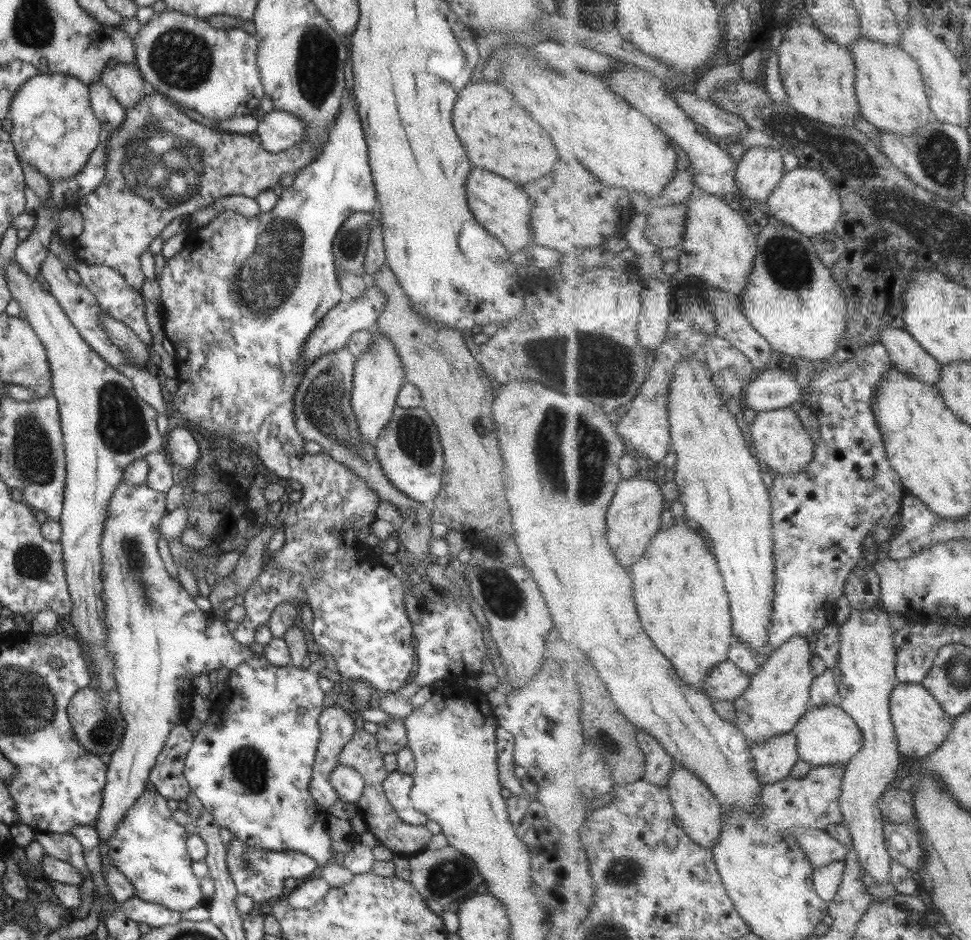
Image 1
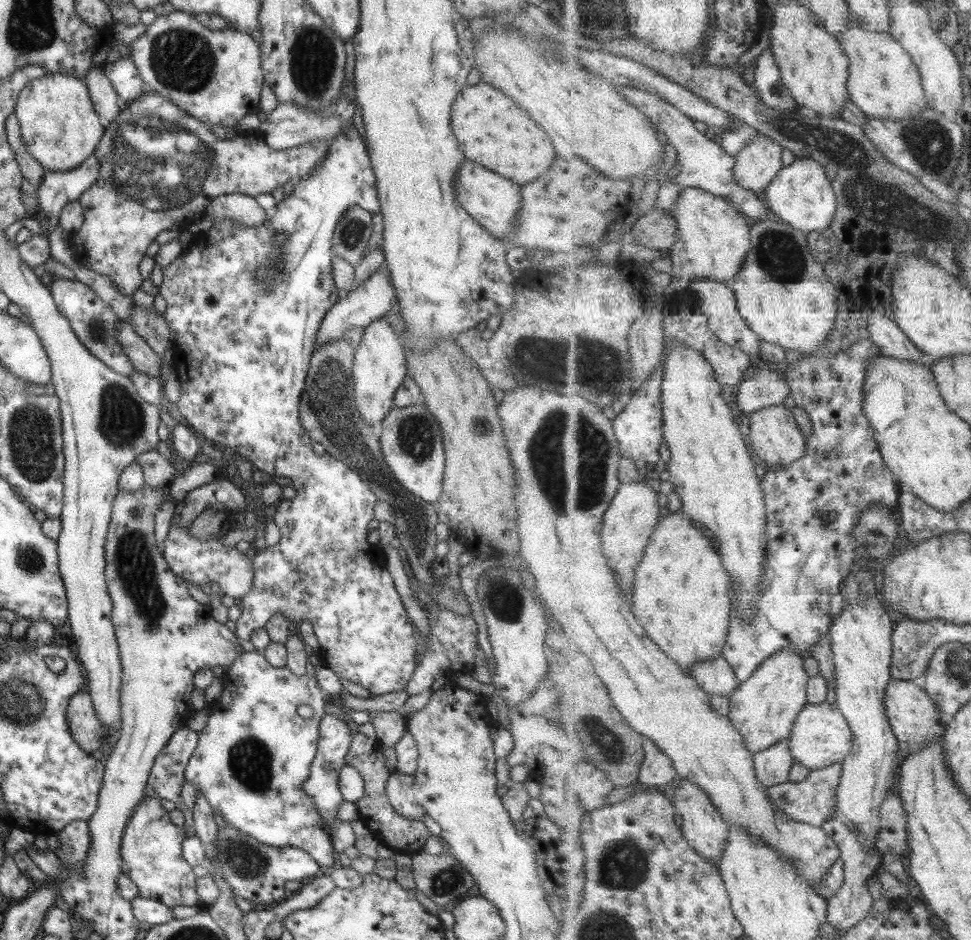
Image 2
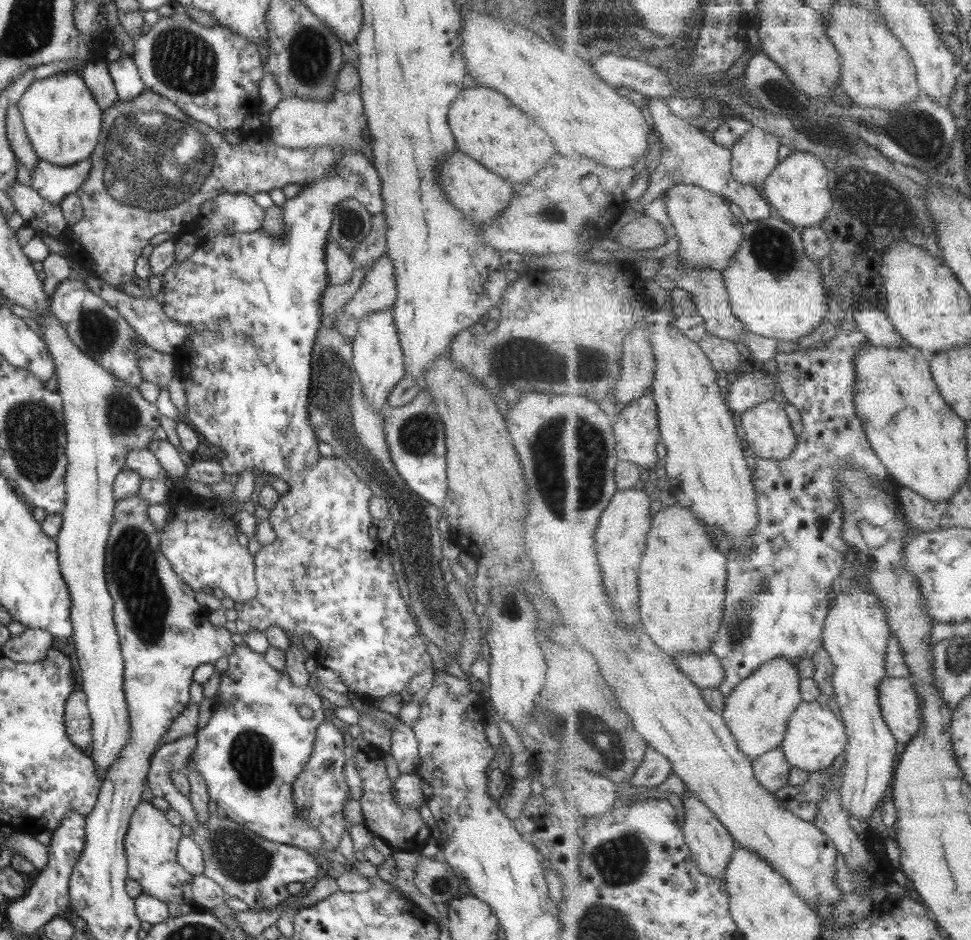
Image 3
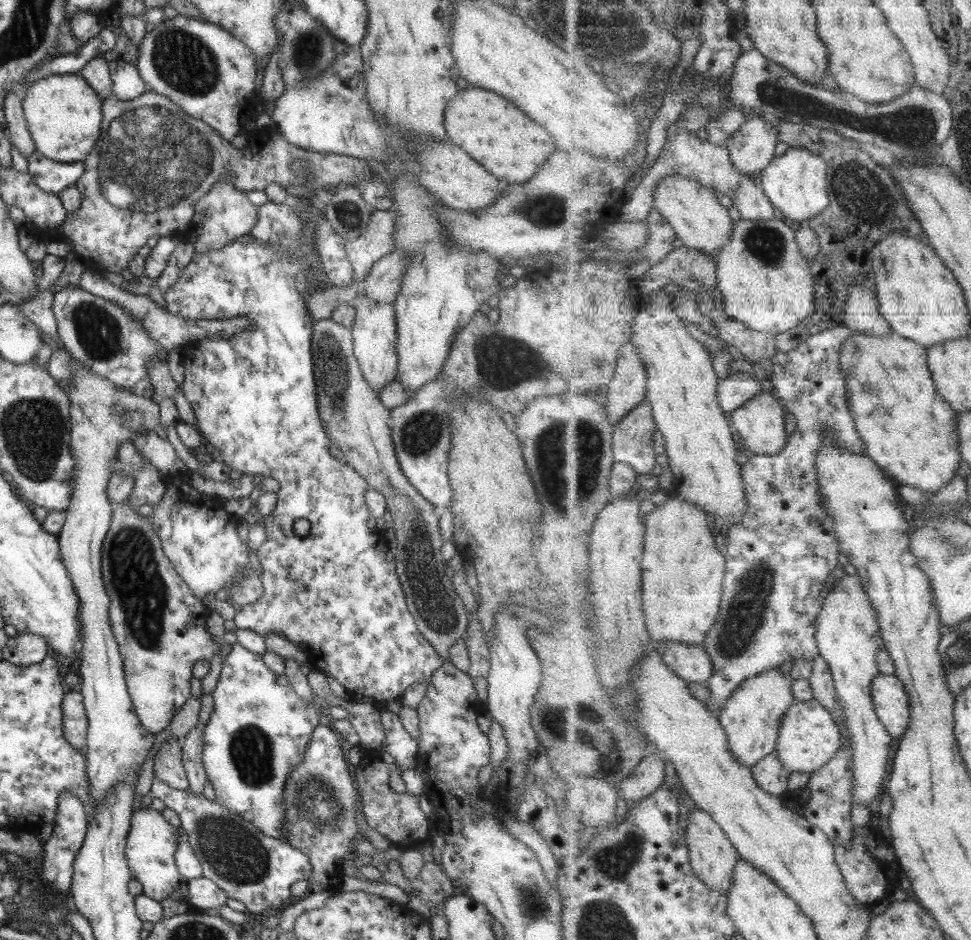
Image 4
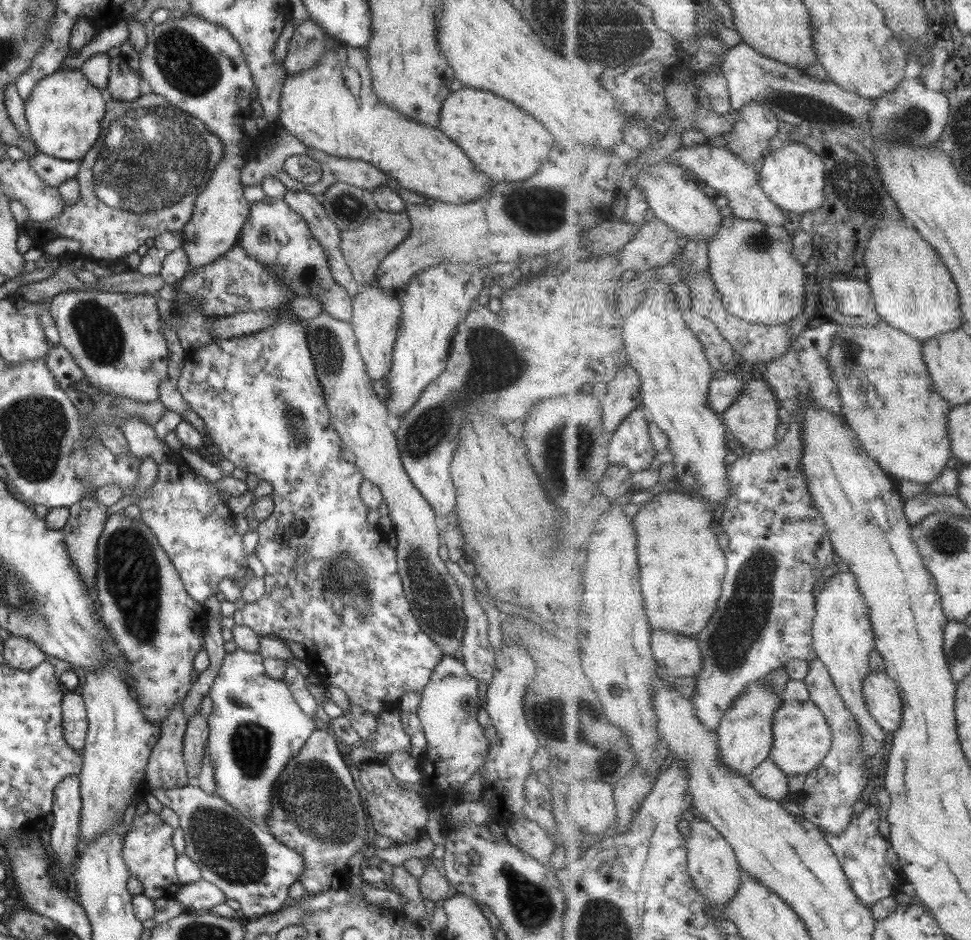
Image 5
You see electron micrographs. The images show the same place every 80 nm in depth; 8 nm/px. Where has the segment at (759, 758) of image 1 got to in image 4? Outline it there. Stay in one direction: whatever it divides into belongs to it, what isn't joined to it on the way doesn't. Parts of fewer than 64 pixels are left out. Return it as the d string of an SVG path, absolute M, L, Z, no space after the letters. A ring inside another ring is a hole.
M776 751L768 757L760 760L753 770L753 777L757 780L759 787L767 790L769 794L778 797L786 792L789 787L791 772L783 767Z

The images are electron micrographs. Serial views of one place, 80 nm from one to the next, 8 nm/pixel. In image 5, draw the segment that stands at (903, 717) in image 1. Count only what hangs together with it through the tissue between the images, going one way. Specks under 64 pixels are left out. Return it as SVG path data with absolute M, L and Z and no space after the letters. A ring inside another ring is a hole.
M870 672L863 679L863 694L869 712L883 727L894 733L903 720L903 699L897 683L884 672Z

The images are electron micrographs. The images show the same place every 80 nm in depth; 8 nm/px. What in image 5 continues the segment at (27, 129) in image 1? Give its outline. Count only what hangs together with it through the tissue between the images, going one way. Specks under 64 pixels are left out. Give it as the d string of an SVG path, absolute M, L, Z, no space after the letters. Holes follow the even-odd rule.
M61 69L42 78L24 102L28 136L39 153L63 160L78 160L99 138L107 96L83 76L80 69Z

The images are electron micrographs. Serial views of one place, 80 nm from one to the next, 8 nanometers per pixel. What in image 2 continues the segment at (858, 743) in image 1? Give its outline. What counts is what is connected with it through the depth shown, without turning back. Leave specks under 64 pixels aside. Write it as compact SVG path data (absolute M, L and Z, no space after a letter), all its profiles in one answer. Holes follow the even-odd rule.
M808 703L797 717L790 736L790 749L797 763L811 771L823 769L841 761L852 752L855 734L841 709L835 703Z

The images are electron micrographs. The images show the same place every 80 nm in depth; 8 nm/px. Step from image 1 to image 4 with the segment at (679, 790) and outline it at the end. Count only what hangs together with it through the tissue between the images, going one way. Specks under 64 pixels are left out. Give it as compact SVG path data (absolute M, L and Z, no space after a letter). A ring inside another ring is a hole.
M695 806L693 810L685 813L685 817L690 822L686 831L686 839L688 840L693 870L707 883L709 888L720 890L725 896L728 896L730 888L733 886L734 872L738 860L740 860L740 854L733 847L733 843L725 831L721 829L720 823L713 819L709 812Z

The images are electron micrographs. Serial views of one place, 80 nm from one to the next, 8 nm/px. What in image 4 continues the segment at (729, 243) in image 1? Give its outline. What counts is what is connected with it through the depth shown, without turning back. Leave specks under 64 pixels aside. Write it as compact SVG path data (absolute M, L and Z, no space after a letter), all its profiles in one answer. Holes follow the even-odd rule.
M671 175L665 177L662 183L655 187L653 205L672 224L685 246L716 258L720 250L732 241L736 224L728 208L717 200L718 194L695 179Z

